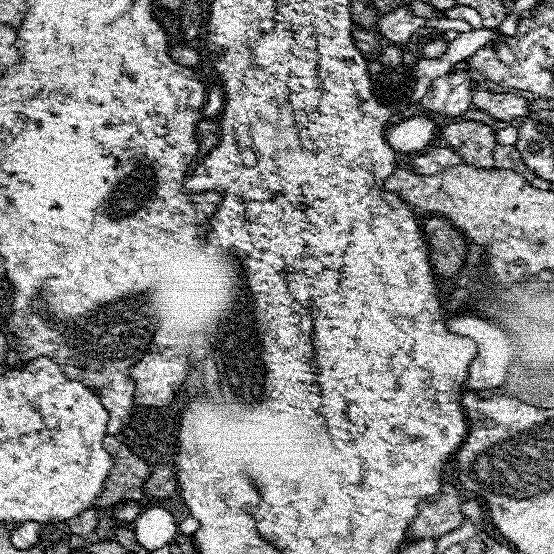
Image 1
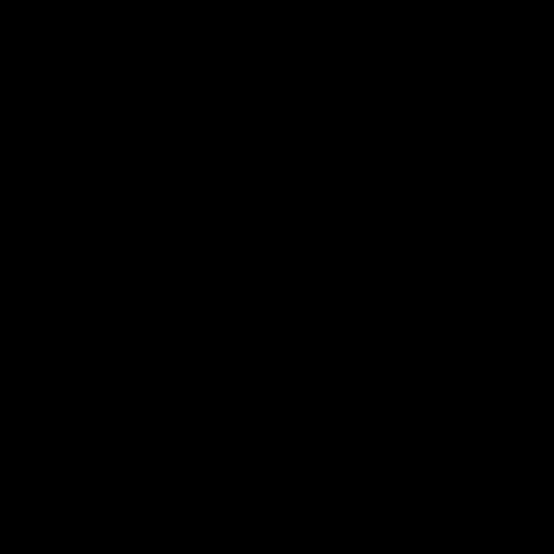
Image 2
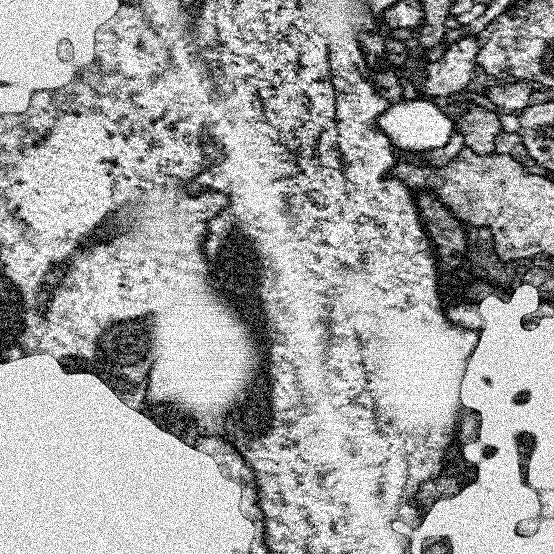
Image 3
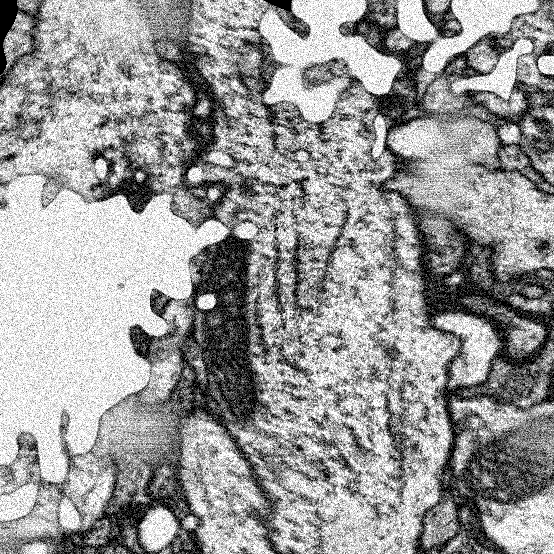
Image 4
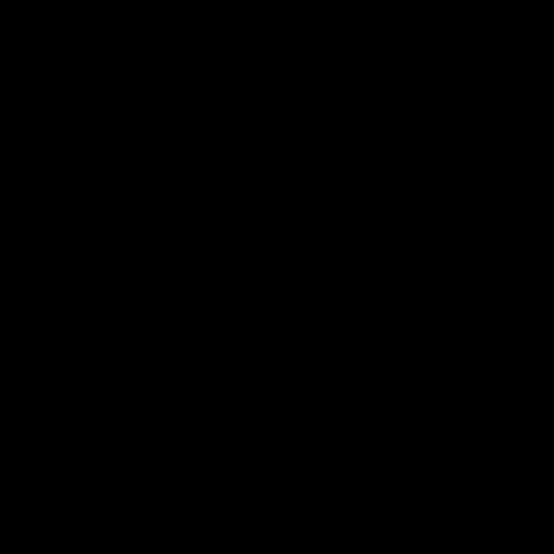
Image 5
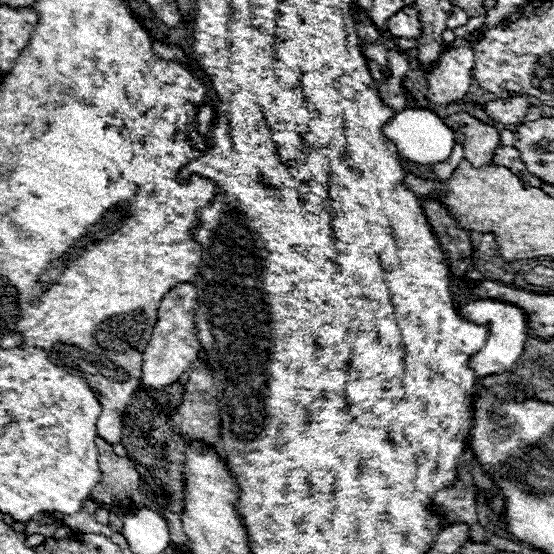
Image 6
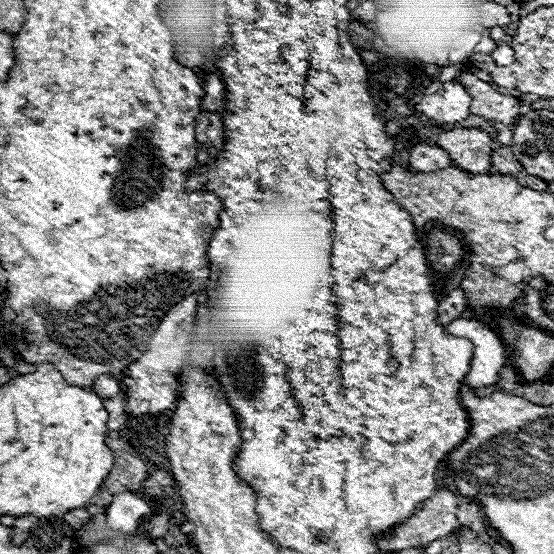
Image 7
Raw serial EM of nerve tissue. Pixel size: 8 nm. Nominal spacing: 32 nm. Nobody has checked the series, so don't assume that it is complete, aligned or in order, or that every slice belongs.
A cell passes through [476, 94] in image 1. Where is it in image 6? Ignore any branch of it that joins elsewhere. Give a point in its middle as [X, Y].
[509, 111]

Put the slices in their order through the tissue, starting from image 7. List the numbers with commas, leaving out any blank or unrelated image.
7, 1, 4, 3, 6

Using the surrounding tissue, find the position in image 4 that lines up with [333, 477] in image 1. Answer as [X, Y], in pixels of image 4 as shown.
[353, 499]

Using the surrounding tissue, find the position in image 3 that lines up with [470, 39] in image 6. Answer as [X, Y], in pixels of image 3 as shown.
[476, 25]

